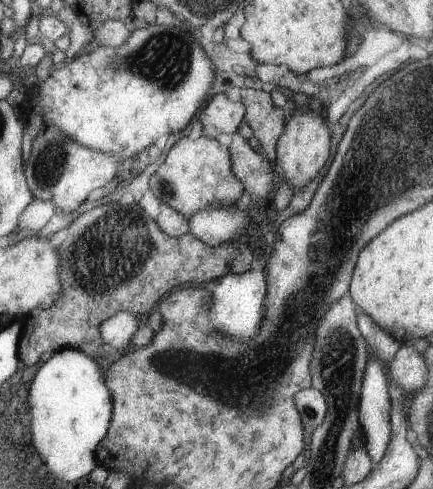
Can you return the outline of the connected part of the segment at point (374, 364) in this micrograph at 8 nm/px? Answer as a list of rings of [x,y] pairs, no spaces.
[[[375,356],[364,368],[360,391],[359,432],[370,463],[375,466],[385,454],[391,436],[388,384],[382,363]]]

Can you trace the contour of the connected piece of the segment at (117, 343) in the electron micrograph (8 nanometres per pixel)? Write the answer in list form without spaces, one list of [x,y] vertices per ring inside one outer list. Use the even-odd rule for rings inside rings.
[[[119,311],[100,324],[100,337],[103,343],[113,348],[128,348],[139,326],[138,317],[127,311]]]

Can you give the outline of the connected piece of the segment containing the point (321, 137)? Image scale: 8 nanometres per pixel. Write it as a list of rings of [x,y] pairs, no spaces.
[[[299,108],[303,112],[295,112],[289,117],[285,127],[282,128],[274,148],[273,166],[277,172],[281,172],[280,180],[285,181],[289,186],[303,188],[307,182],[311,182],[321,166],[329,160],[329,132],[323,124],[325,116],[306,112],[305,108]]]

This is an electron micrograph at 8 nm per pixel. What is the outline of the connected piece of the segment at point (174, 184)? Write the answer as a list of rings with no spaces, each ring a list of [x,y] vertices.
[[[203,134],[195,140],[181,137],[167,151],[157,170],[149,174],[148,189],[161,204],[166,204],[187,217],[208,207],[229,207],[243,193],[241,183],[233,176],[229,155],[227,147]]]

